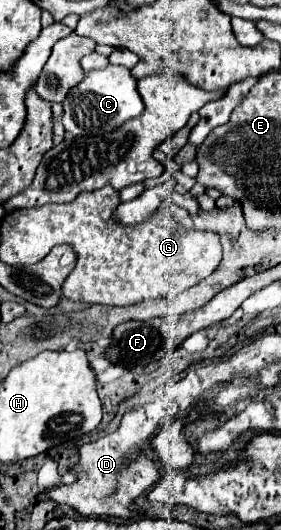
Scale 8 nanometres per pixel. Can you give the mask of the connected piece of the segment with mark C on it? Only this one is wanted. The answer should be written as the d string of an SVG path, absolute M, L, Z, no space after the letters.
M106 66L104 70L92 70L84 74L84 80L70 90L70 96L64 100L62 124L66 132L74 136L96 136L116 130L126 120L132 120L144 112L144 102L138 92L138 80L126 66Z

